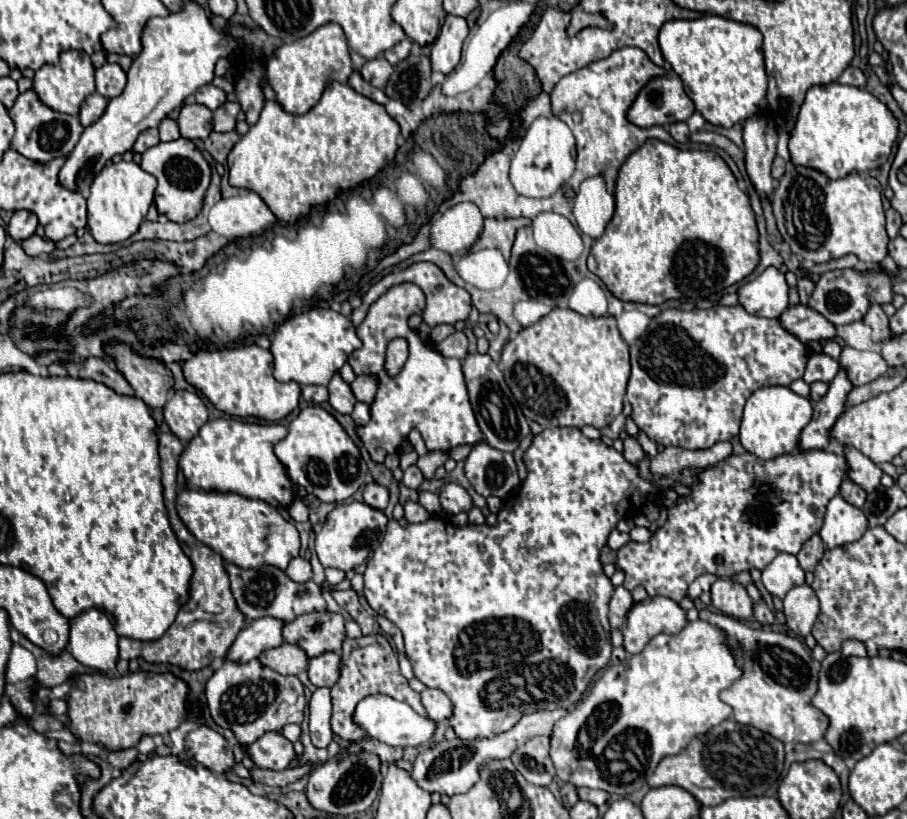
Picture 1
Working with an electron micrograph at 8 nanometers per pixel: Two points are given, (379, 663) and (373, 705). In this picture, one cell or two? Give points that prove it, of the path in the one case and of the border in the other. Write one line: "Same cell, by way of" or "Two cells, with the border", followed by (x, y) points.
Two cells, with the border (364, 731), (357, 724), (354, 724), (353, 721), (353, 713), (360, 700), (366, 699), (366, 696), (383, 694), (402, 702)

